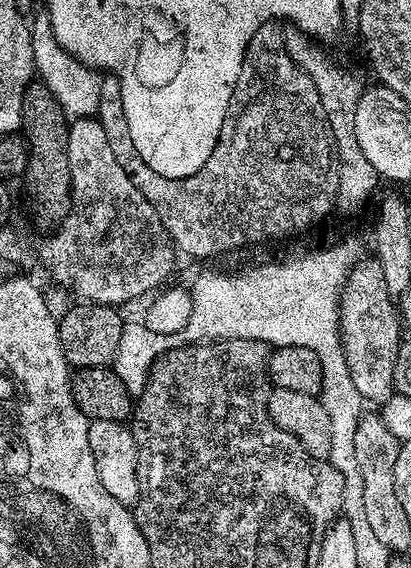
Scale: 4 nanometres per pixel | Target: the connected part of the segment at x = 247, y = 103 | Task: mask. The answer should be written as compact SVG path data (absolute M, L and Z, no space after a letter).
M272 25L260 29L258 38L250 46L242 81L238 85L238 93L234 95L220 145L216 146L217 150L212 152L208 161L204 161L200 170L184 177L186 183L160 177L160 173L148 169L148 165L144 165L136 153L136 145L132 145L130 135L124 135L122 139L108 137L108 145L112 145L112 153L116 153L120 165L130 174L132 185L136 185L143 197L155 206L175 248L183 256L186 254L194 259L204 259L221 251L250 247L273 235L306 227L324 218L330 210L335 210L339 189L335 135L324 113L323 101L315 82L296 66L286 51L287 38L284 29L276 29Z

